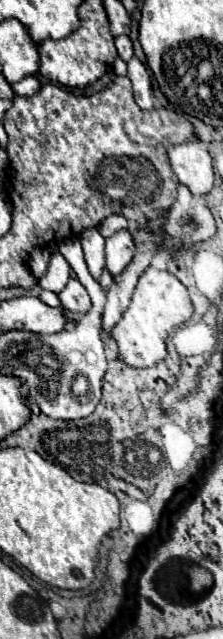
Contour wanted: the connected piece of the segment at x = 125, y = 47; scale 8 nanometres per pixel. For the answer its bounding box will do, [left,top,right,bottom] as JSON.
[114,36,134,62]

